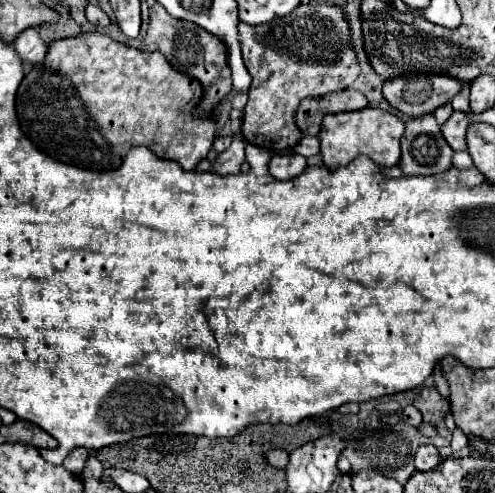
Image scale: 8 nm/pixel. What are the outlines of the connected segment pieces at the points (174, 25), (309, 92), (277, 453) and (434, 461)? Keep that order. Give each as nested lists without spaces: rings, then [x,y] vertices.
[[[155,3],[149,9],[149,19],[151,21],[149,21],[147,37],[143,39],[139,49],[141,51],[161,51],[173,67],[177,67],[179,71],[197,79],[203,85],[205,97],[211,99],[211,107],[215,109],[233,87],[225,43],[221,43],[221,39],[217,39],[209,31],[201,29],[199,25],[193,25],[193,23],[181,21],[181,19],[173,19],[171,15],[167,15],[167,11],[159,3]]]
[[[323,3],[299,5],[293,13],[289,13],[281,21],[271,21],[271,23],[261,23],[261,25],[247,25],[239,21],[237,29],[239,29],[241,55],[243,55],[249,75],[253,77],[253,83],[249,89],[249,101],[243,111],[243,127],[241,127],[243,137],[251,145],[265,147],[271,153],[281,153],[289,147],[295,147],[301,139],[301,133],[293,121],[297,103],[303,97],[319,97],[331,91],[341,91],[347,85],[351,85],[359,75],[359,63],[351,49],[349,27],[343,17],[343,7],[331,7]]]
[[[273,449],[267,453],[267,461],[277,469],[285,469],[289,463],[289,453],[285,449]]]
[[[419,445],[417,447],[417,453],[415,453],[415,469],[419,471],[429,471],[433,467],[437,467],[441,461],[439,457],[439,451],[435,445]]]

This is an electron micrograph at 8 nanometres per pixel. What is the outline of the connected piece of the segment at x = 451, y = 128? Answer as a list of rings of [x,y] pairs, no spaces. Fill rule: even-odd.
[[[455,111],[455,113],[449,117],[449,121],[441,127],[443,137],[447,139],[447,143],[449,143],[449,147],[451,147],[453,151],[465,151],[465,149],[467,149],[467,143],[465,143],[467,125],[469,125],[469,123],[475,123],[475,121],[479,121],[479,115]]]

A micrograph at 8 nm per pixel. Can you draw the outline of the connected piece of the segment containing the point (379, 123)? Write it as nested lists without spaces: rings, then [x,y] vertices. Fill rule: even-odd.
[[[365,107],[361,111],[351,111],[351,113],[329,113],[323,119],[323,127],[319,133],[325,167],[335,171],[341,165],[349,165],[355,157],[363,153],[367,153],[381,167],[393,167],[399,163],[401,157],[399,139],[403,137],[403,131],[405,123],[399,117],[375,107]]]

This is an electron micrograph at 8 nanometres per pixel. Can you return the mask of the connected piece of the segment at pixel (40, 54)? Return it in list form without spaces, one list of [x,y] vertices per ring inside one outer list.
[[[35,27],[25,29],[13,41],[13,47],[21,55],[21,59],[29,61],[29,63],[41,63],[45,59],[45,53],[47,53],[47,43],[39,37],[39,31]]]

